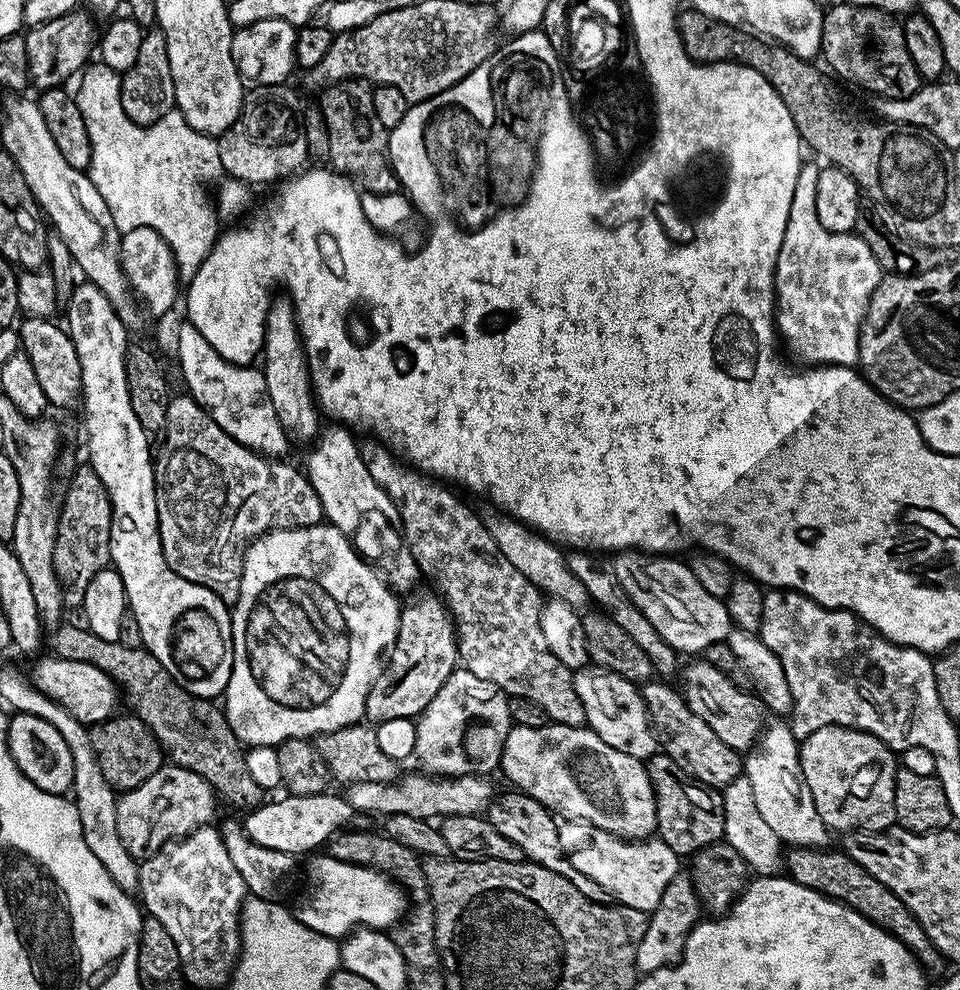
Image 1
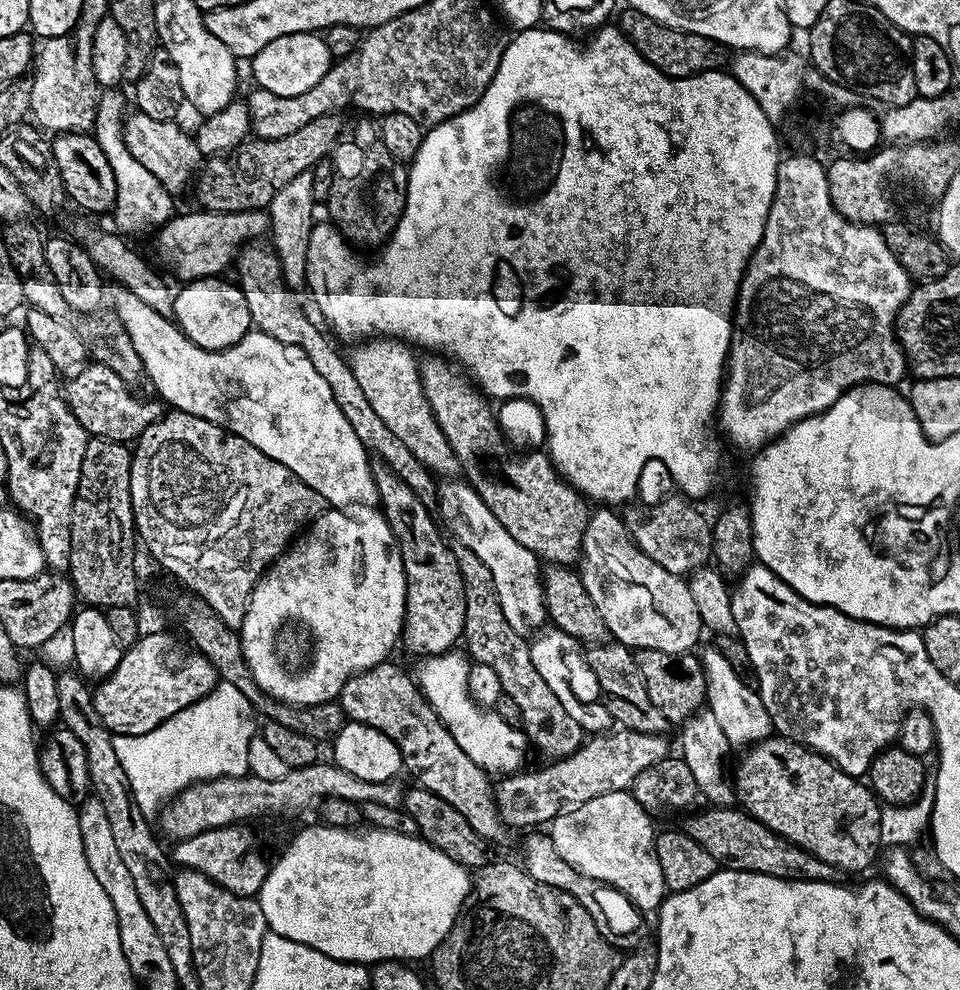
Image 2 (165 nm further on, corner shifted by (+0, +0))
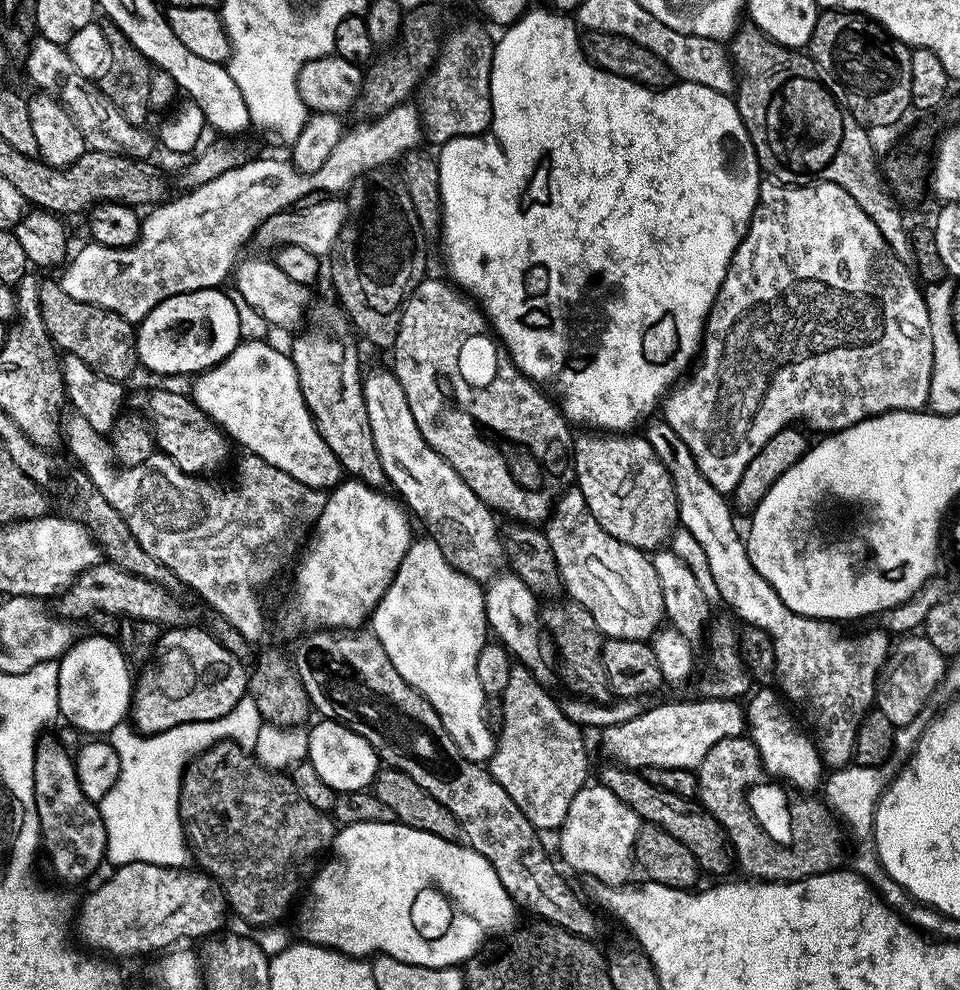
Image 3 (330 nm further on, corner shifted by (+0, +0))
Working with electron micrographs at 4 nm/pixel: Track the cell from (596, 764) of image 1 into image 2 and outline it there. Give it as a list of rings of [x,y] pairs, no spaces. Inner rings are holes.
[[[453,650],[440,656],[430,656],[423,661],[418,675],[420,691],[429,706],[450,730],[454,742],[466,750],[466,758],[489,774],[515,774],[525,767],[530,741],[519,727],[511,728],[498,713],[481,706],[468,693],[470,660],[463,651]]]

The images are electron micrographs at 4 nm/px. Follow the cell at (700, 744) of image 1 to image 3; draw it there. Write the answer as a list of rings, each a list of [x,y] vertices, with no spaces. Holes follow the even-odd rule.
[[[571,598],[561,599],[559,602],[552,602],[548,609],[542,612],[543,627],[547,635],[552,635],[554,643],[560,647],[560,656],[564,659],[564,668],[580,683],[580,688],[585,697],[597,702],[604,702],[609,699],[610,689],[608,686],[608,675],[604,672],[604,642],[605,635],[598,630],[590,610],[586,606],[577,604]]]

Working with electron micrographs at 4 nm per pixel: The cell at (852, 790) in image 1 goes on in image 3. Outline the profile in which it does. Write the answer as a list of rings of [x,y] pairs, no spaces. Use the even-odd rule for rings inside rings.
[[[747,735],[722,738],[718,746],[710,746],[710,754],[702,758],[696,772],[696,782],[699,803],[728,833],[735,863],[745,877],[781,882],[805,880],[807,876],[835,872],[843,865],[842,828],[832,809],[812,794],[796,794],[788,804],[785,785],[770,779]],[[724,770],[728,796],[724,794]]]

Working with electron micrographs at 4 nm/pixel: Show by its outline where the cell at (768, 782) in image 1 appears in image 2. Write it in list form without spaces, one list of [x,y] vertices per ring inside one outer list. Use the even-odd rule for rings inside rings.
[[[708,646],[703,651],[701,649],[698,655],[704,670],[707,707],[716,717],[730,744],[736,748],[744,748],[767,739],[773,731],[772,719],[766,713],[766,706],[762,704],[759,693],[743,681],[744,678],[734,671],[730,662],[723,658],[715,646]]]

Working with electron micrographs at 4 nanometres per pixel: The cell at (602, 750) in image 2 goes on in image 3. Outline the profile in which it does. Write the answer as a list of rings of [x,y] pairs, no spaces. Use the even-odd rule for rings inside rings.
[[[691,698],[681,704],[650,707],[638,718],[603,729],[604,748],[615,763],[626,768],[691,768],[699,769],[702,758],[710,754],[710,746],[718,746],[722,738],[745,735],[746,712],[736,700],[702,700]]]

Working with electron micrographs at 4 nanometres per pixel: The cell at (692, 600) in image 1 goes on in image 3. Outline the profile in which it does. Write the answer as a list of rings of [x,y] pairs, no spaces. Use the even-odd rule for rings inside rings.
[[[575,486],[569,488],[561,500],[559,497],[555,515],[546,524],[563,591],[590,610],[598,630],[605,637],[647,641],[665,619],[663,590],[651,559],[643,551],[624,545],[602,530],[579,489]]]

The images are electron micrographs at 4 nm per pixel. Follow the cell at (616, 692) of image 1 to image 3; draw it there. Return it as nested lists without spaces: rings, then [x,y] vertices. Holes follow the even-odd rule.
[[[504,571],[493,576],[485,587],[484,605],[489,629],[519,663],[534,673],[537,680],[546,682],[550,676],[550,668],[541,646],[544,627],[540,605],[538,606],[539,599],[514,572]]]

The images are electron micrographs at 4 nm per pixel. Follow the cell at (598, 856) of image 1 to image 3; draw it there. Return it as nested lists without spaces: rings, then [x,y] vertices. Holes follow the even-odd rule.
[[[599,782],[589,783],[578,794],[574,794],[574,802],[570,802],[570,810],[564,819],[564,825],[558,830],[560,836],[560,856],[559,859],[569,864],[576,872],[581,872],[584,876],[593,876],[593,881],[601,884],[613,886],[624,886],[629,883],[632,870],[634,871],[635,840],[638,838],[642,821],[626,802],[614,798],[610,790],[606,790]]]

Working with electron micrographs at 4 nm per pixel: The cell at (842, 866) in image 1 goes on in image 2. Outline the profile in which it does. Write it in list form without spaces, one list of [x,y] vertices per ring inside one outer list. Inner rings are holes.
[[[705,807],[705,812],[697,811],[693,820],[682,825],[683,831],[694,842],[712,854],[721,869],[730,872],[757,872],[783,880],[826,880],[835,881],[838,869],[810,854],[805,848],[791,844],[784,836],[758,822],[739,807]]]

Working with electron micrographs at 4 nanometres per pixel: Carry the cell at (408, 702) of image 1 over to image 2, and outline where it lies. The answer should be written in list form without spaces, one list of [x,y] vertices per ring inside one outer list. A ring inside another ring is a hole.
[[[379,462],[372,464],[372,477],[376,483],[379,511],[392,528],[406,574],[402,644],[419,658],[453,651],[463,637],[466,622],[466,590],[456,552],[444,541],[445,533],[433,509],[431,512],[422,497],[410,490],[404,480]]]

